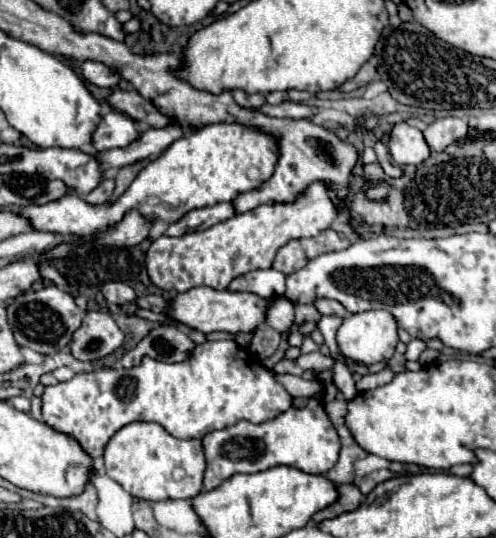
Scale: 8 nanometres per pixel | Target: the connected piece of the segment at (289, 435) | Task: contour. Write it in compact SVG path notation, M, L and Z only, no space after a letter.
M311 397L305 407L289 407L275 419L265 423L249 423L239 421L233 427L225 427L213 431L203 437L207 471L205 471L205 491L219 487L223 481L233 477L235 473L259 473L277 465L291 465L305 473L325 473L333 463L337 463L337 455L341 449L341 439L317 397Z

